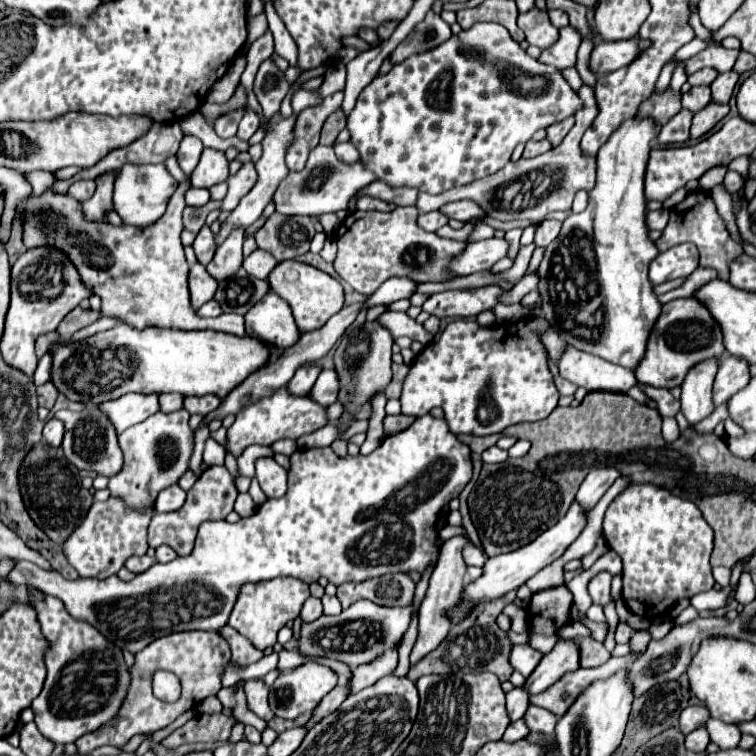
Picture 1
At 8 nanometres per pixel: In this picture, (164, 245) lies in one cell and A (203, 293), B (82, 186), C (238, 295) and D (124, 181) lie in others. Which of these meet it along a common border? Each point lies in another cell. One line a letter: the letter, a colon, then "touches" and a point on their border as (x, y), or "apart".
A: touches (189, 290)
B: touches (72, 197)
C: touches (234, 312)
D: touches (159, 218)

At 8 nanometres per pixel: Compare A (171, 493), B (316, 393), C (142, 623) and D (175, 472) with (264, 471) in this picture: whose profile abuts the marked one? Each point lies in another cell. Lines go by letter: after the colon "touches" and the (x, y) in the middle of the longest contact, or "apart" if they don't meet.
A: apart
B: apart
C: touches (286, 489)
D: apart

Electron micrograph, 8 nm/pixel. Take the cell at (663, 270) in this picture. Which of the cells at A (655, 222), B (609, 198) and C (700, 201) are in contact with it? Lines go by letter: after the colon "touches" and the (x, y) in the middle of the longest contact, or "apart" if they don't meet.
A: apart
B: touches (648, 270)
C: touches (685, 242)

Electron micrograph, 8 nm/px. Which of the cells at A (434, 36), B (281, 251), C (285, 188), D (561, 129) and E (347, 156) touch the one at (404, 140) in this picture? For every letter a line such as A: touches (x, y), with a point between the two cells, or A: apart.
A: touches (424, 50)
B: apart
C: touches (368, 169)
D: touches (559, 120)
E: touches (356, 149)

